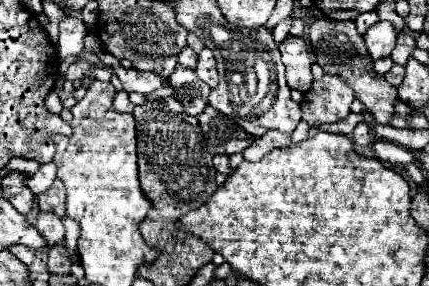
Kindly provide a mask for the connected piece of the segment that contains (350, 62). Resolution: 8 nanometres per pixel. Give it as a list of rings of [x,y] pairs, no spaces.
[[[316,18],[308,26],[308,36],[310,36],[312,52],[314,52],[314,62],[318,66],[322,66],[322,70],[326,74],[340,76],[354,90],[354,96],[366,106],[366,110],[380,124],[388,124],[388,120],[394,114],[394,102],[398,98],[398,90],[394,86],[390,86],[384,80],[384,76],[374,72],[372,60],[366,52],[362,36],[356,30],[356,24],[354,22],[334,22],[328,18]]]

